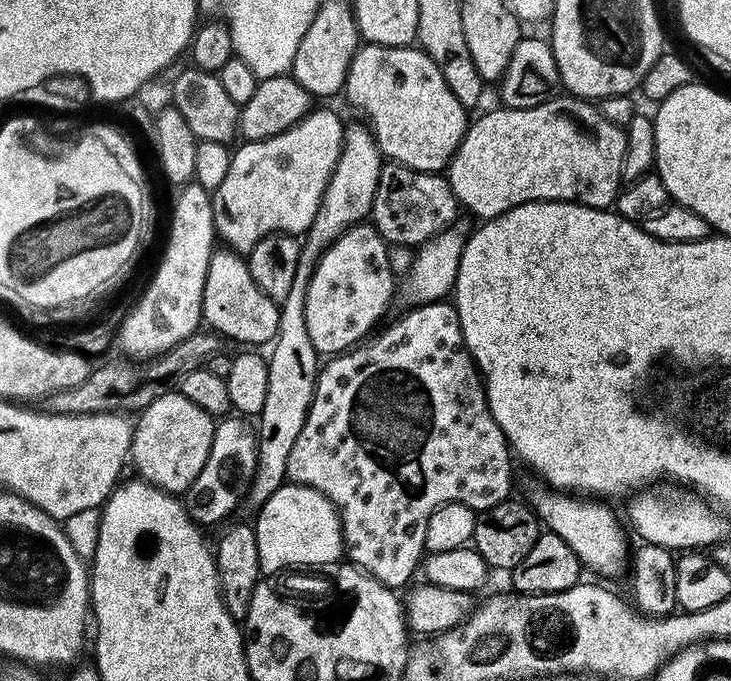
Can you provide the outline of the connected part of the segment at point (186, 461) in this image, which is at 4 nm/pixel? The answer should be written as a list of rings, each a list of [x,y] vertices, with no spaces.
[[[179,390],[154,398],[154,402],[143,405],[139,411],[140,417],[135,417],[132,429],[130,453],[131,467],[132,464],[136,467],[135,475],[164,492],[187,493],[202,466],[206,466],[206,458],[210,458],[217,421]]]

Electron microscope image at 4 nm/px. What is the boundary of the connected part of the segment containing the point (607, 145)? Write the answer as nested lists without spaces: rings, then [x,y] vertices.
[[[557,94],[552,99],[529,108],[496,106],[493,112],[488,112],[485,116],[478,117],[477,120],[475,117],[469,123],[468,133],[462,138],[458,150],[448,162],[446,179],[449,186],[454,190],[457,205],[461,209],[469,208],[474,215],[480,216],[479,219],[481,221],[492,220],[495,216],[506,214],[506,210],[514,210],[514,206],[522,206],[539,200],[565,200],[567,204],[581,204],[582,206],[608,210],[615,205],[624,180],[624,159],[626,158],[626,138],[624,133],[625,129],[612,121],[608,121],[595,103],[582,100],[580,97],[571,94]]]

